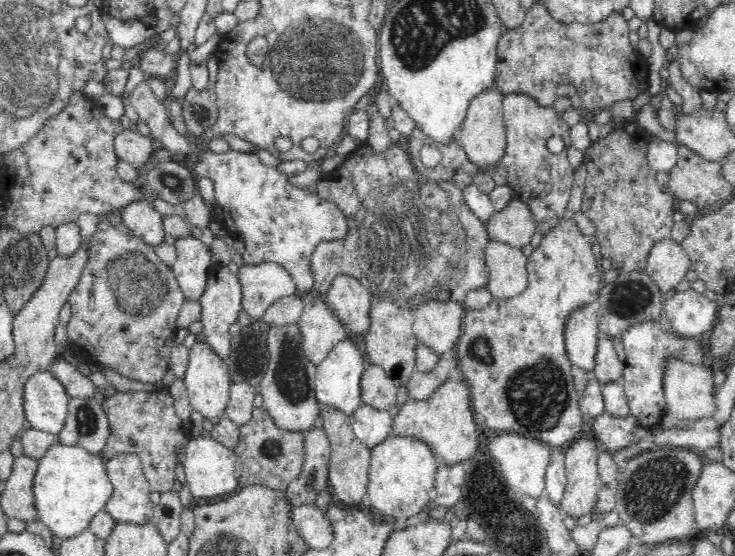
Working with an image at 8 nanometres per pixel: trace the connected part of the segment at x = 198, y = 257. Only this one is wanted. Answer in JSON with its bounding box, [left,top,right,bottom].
[173,234,212,301]

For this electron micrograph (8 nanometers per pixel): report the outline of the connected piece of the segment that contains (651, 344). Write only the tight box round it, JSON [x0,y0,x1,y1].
[621,321,708,431]

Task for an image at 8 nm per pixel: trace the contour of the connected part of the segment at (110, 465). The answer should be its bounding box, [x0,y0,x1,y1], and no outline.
[104,453,155,523]

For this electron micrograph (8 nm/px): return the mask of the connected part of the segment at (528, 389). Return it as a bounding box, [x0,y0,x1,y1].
[453,220,602,446]

